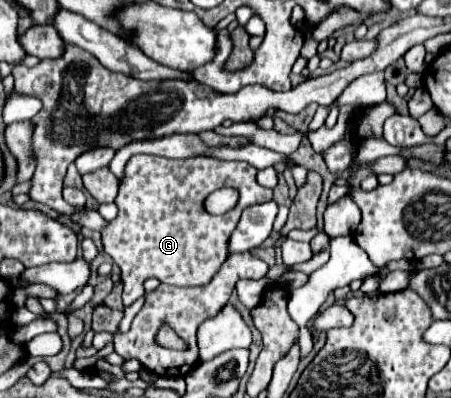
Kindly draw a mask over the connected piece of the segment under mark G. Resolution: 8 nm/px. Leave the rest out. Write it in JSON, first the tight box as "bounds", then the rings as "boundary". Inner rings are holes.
{"bounds":[102,155,274,309],"boundary":[[[134,155],[134,159],[126,165],[126,177],[120,183],[120,191],[116,197],[118,217],[110,221],[110,225],[102,231],[104,251],[116,261],[122,271],[122,305],[124,309],[130,307],[136,299],[144,295],[144,281],[148,277],[158,277],[162,283],[178,285],[178,287],[192,287],[192,285],[206,285],[220,265],[228,257],[228,237],[234,231],[240,213],[248,205],[266,203],[272,199],[274,191],[262,187],[256,181],[258,169],[246,161],[224,161],[216,157],[196,155],[190,159],[166,159],[158,155]],[[220,187],[236,187],[240,191],[238,205],[224,215],[210,215],[204,209],[204,199],[208,193]]]}

